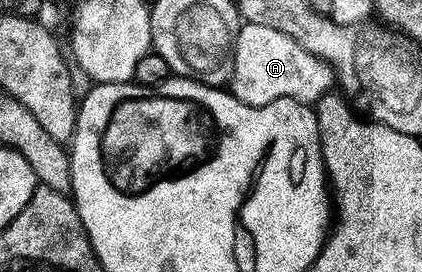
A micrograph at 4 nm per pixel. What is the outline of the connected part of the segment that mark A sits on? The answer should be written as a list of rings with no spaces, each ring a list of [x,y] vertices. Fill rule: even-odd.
[[[242,22],[238,28],[238,35],[234,41],[234,67],[228,83],[228,89],[236,100],[240,100],[249,106],[263,106],[272,100],[291,98],[297,102],[307,104],[317,103],[325,94],[331,93],[334,82],[334,70],[329,66],[330,62],[325,58],[319,58],[300,48],[295,40],[275,29],[266,28],[263,25]]]

